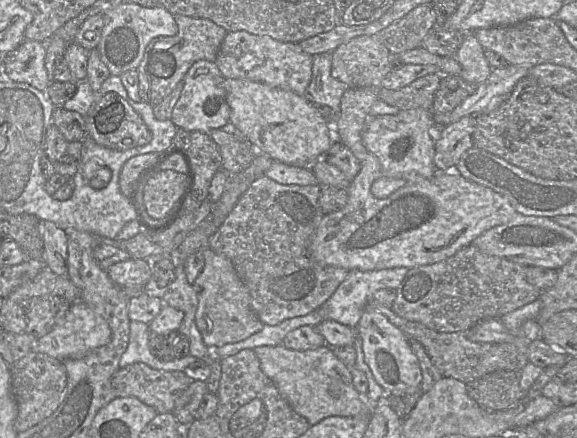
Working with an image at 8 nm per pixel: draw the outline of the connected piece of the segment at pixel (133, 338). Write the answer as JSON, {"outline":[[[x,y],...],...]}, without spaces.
{"outline":[[[130,321],[129,341],[126,351],[122,354],[119,367],[123,368],[134,363],[145,363],[156,370],[184,371],[198,359],[188,355],[172,361],[162,361],[154,356],[149,349],[149,325],[140,321]]]}

